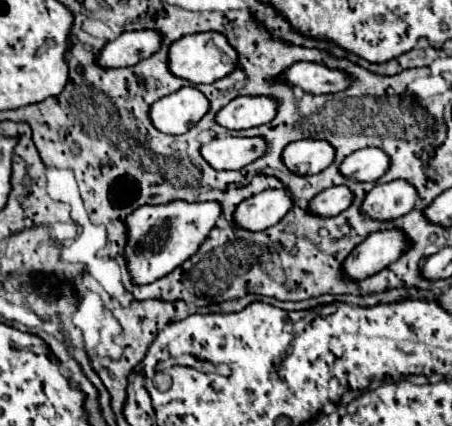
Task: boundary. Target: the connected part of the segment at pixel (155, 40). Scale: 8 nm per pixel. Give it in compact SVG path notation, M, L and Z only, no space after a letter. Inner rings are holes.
M155 29L129 31L109 41L99 53L97 63L103 67L131 67L141 59L155 55L161 49L163 35Z

